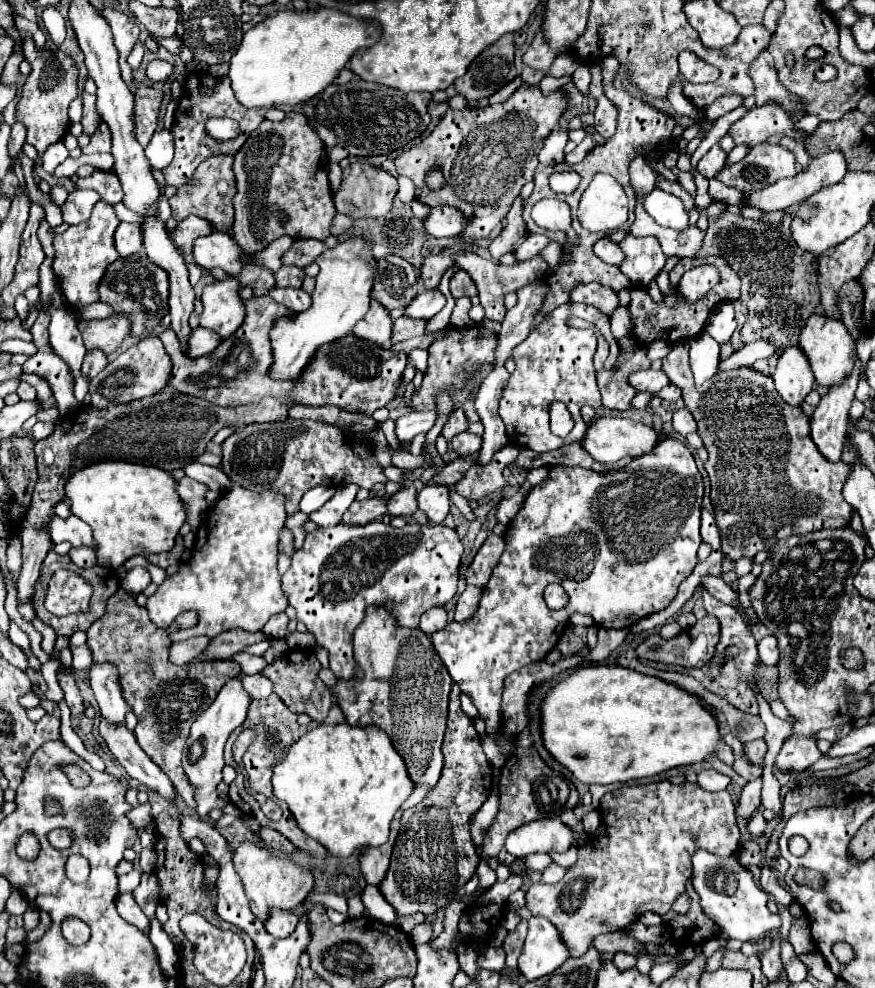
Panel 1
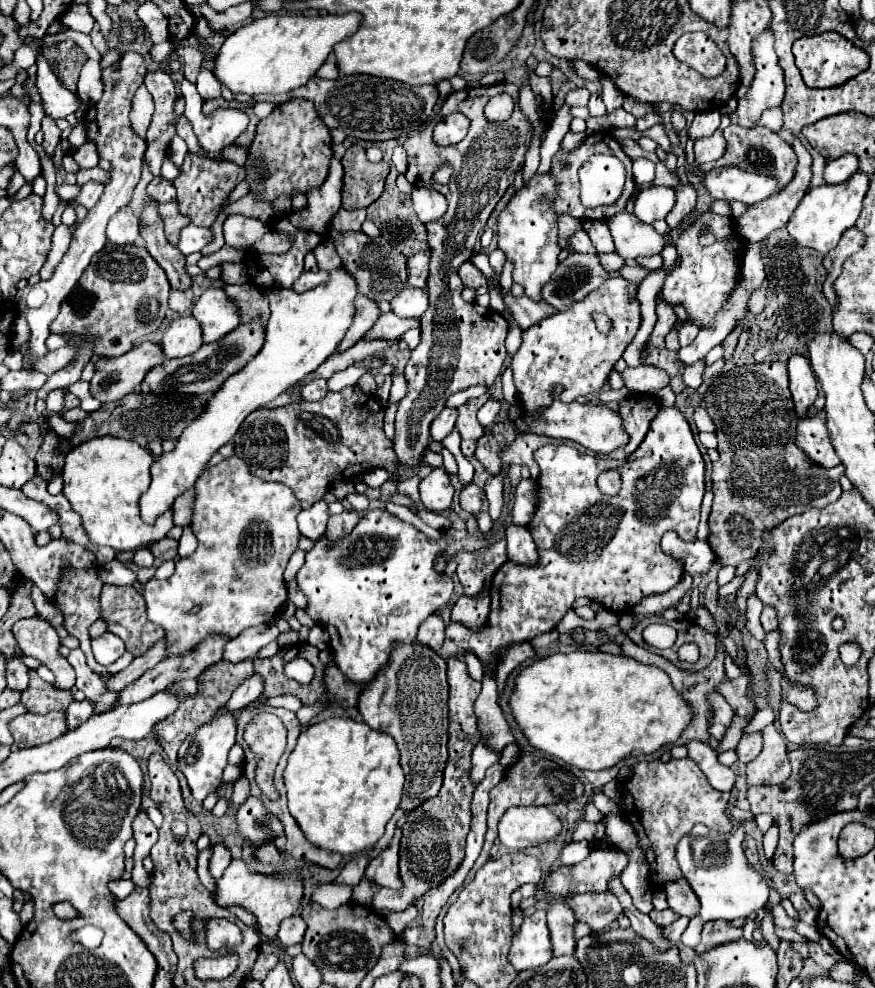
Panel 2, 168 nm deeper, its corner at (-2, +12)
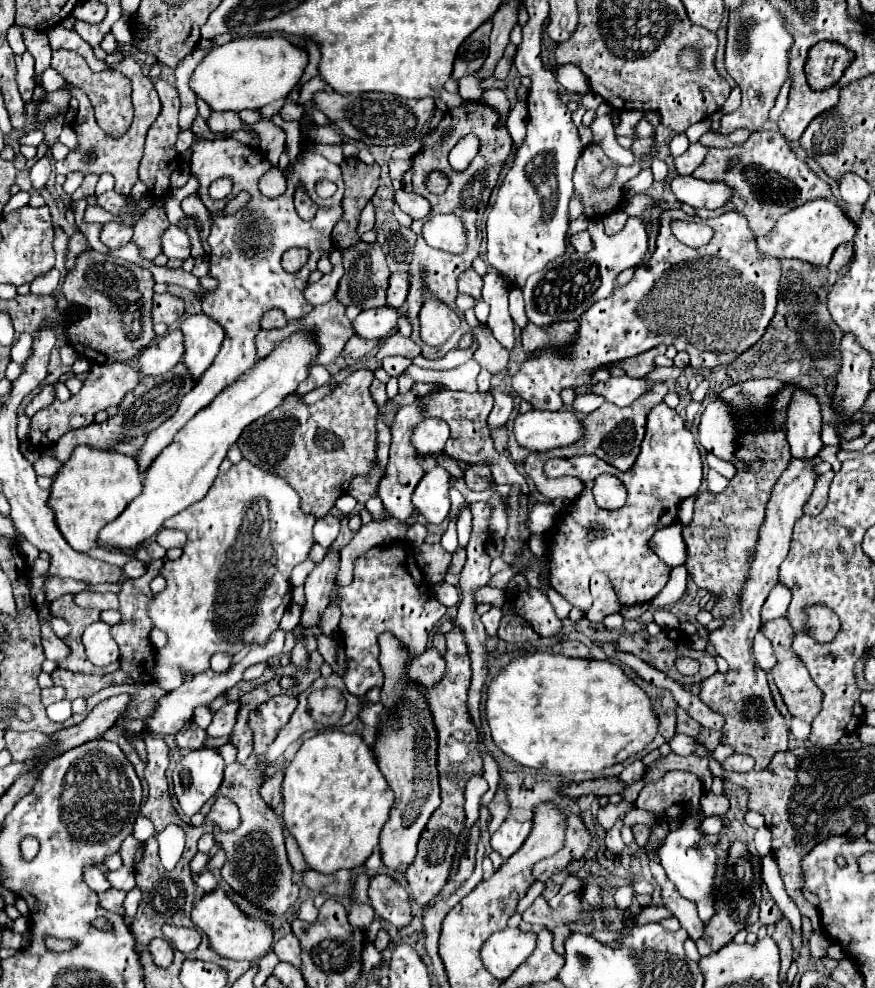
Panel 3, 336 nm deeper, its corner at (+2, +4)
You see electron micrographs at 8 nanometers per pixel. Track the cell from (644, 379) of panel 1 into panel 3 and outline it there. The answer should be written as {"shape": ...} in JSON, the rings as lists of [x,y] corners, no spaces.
{"shape":[[[622,375],[622,377],[610,377],[608,381],[594,383],[592,393],[602,395],[608,403],[626,407],[636,397],[640,397],[640,393],[644,393],[644,389],[650,389],[650,387],[652,387],[652,383],[648,383],[644,379],[634,379],[634,377]]]}

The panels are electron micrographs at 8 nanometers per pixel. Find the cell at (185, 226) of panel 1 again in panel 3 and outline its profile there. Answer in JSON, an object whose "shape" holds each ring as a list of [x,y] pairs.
{"shape":[[[164,203],[152,205],[136,223],[134,223],[134,235],[132,243],[140,247],[140,257],[144,259],[154,259],[160,253],[160,233],[170,225],[166,213],[164,213]]]}

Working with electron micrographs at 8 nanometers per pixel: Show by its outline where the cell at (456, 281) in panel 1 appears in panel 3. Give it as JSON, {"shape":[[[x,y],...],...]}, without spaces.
{"shape":[[[468,269],[460,275],[458,289],[460,289],[460,293],[468,293],[478,301],[480,293],[482,293],[482,277],[474,269]]]}

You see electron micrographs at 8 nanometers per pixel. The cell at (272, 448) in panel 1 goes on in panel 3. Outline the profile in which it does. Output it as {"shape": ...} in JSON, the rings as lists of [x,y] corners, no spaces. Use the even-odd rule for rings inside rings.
{"shape":[[[358,369],[314,405],[302,403],[298,395],[286,397],[282,405],[270,413],[276,413],[276,419],[256,419],[244,429],[238,439],[242,455],[270,473],[288,479],[300,493],[302,509],[316,517],[324,517],[330,513],[336,499],[346,493],[350,479],[376,457],[378,405],[370,395],[372,379],[372,371]],[[290,429],[294,429],[294,433],[288,445]]]}

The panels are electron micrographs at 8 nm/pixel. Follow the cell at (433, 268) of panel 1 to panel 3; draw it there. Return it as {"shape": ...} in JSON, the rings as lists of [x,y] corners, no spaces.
{"shape":[[[392,273],[386,291],[386,305],[402,307],[408,297],[408,273]]]}

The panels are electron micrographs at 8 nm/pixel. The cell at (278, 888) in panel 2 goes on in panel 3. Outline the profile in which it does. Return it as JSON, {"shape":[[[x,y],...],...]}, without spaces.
{"shape":[[[216,887],[214,891],[206,893],[196,909],[192,911],[192,923],[196,927],[200,927],[210,941],[210,949],[216,951],[216,955],[226,957],[226,959],[234,959],[234,961],[256,961],[258,957],[264,957],[270,949],[272,943],[272,929],[268,925],[264,925],[262,921],[254,921],[250,917],[246,917],[228,897],[226,893]]]}

